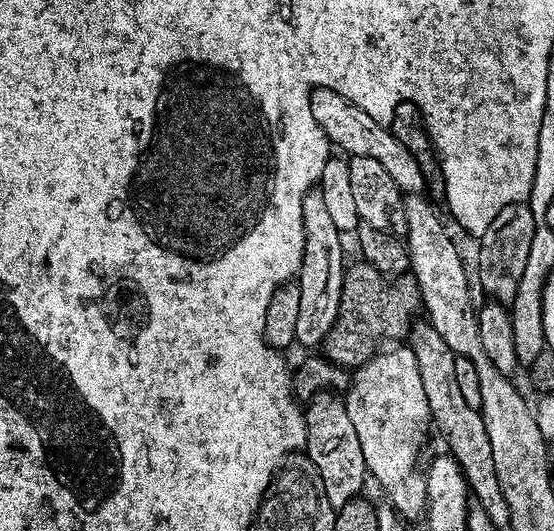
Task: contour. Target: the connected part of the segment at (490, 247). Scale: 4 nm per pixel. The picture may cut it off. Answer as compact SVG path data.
M512 203L507 205L507 209L503 209L503 213L499 213L499 217L495 217L495 221L491 221L491 225L487 225L487 233L483 233L479 237L479 243L481 243L481 248L477 251L477 275L475 271L475 279L481 282L481 287L486 291L488 298L490 300L502 303L504 305L512 304L515 293L519 289L519 277L523 277L523 269L527 266L527 252L531 250L531 237L535 237L535 229L537 228L537 222L535 217L531 213L531 209L525 203Z

